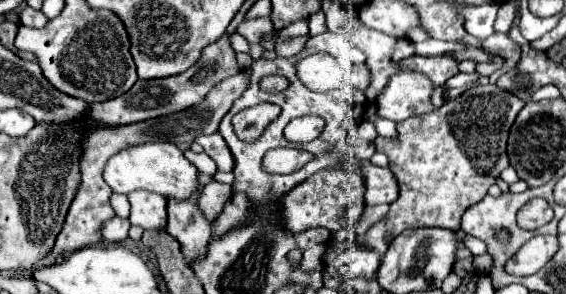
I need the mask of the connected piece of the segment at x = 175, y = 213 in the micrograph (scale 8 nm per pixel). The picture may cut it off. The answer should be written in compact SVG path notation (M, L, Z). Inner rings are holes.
M199 173L197 191L191 197L167 197L167 231L181 243L187 265L191 265L201 253L205 253L205 245L211 237L211 221L205 219L203 211L199 209L199 195L209 181L209 175Z

